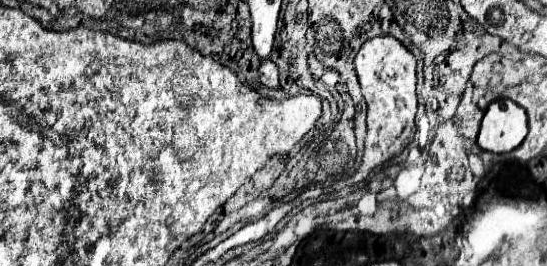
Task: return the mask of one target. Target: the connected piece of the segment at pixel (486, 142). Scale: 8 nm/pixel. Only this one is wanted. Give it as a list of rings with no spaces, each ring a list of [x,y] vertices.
[[[495,99],[481,121],[477,145],[489,153],[509,153],[523,143],[525,135],[525,111],[509,99]]]

